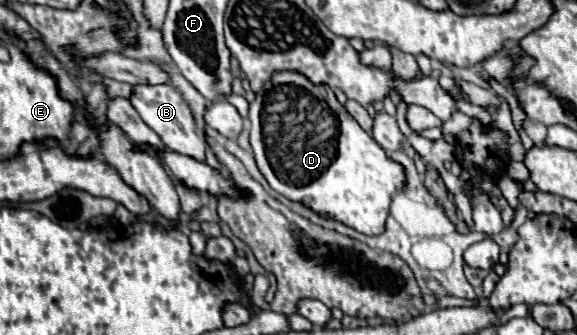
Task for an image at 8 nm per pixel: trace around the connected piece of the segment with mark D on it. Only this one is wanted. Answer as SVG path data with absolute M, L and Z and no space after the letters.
M276 72L264 86L262 106L262 134L266 156L280 182L270 182L274 190L294 202L302 202L322 216L330 216L362 234L382 234L390 212L392 196L404 190L406 172L404 166L386 156L376 140L348 116L348 110L336 100L332 88L326 84L312 84L300 72Z

